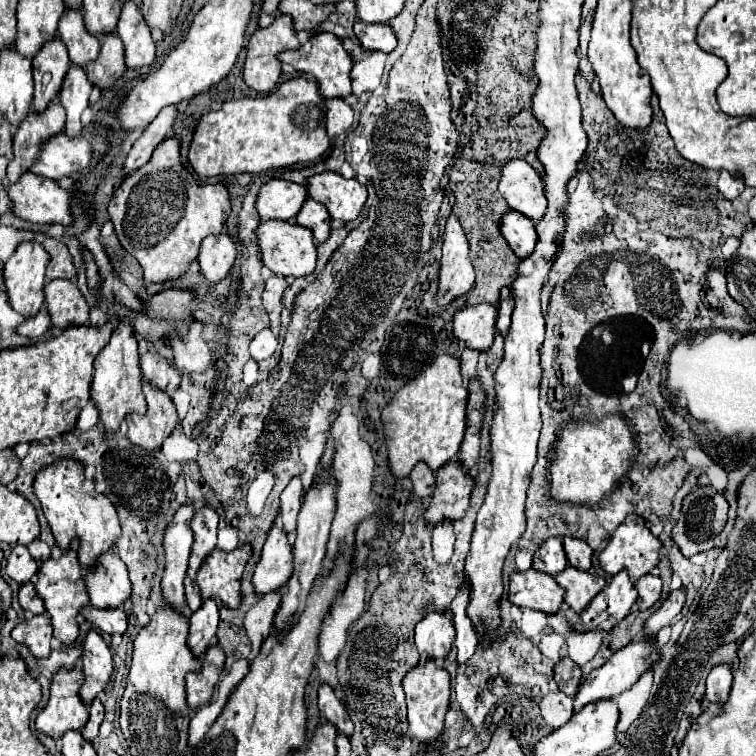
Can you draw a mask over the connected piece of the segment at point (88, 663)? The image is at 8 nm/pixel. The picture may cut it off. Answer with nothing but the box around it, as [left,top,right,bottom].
[79,630,113,706]

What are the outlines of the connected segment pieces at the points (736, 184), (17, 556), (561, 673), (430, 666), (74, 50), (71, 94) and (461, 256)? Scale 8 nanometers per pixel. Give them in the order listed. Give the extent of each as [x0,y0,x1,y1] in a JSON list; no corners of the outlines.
[[717,172,743,200],[5,546,39,584],[555,658,581,696],[403,660,451,744],[57,8,99,66],[61,64,91,136],[435,214,475,306]]

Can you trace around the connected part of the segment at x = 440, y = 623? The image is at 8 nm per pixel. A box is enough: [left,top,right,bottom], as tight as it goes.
[413,612,453,662]

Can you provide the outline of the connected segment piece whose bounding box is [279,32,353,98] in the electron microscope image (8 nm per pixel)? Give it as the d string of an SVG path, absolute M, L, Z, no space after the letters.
M319 32L313 34L313 38L309 38L309 42L301 44L297 50L287 50L281 52L279 60L283 64L291 64L297 72L301 74L311 74L317 80L317 86L321 90L323 98L345 98L351 94L351 56L347 54L347 50L341 46L341 40L335 34L327 34L327 32Z

